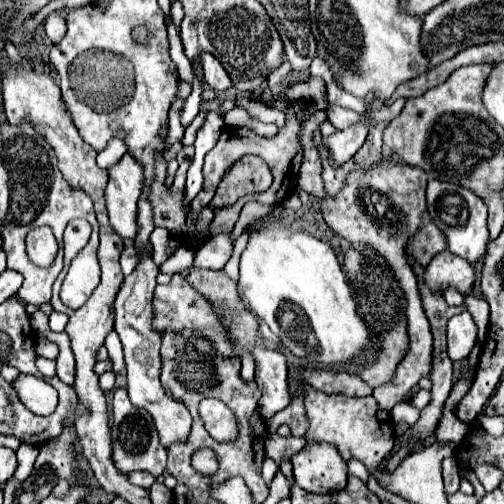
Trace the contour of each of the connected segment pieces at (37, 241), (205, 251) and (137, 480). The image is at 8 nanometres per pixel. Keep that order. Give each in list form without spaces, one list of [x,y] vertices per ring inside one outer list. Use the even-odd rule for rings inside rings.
[[[40,226],[31,230],[26,236],[26,251],[34,264],[48,268],[58,252],[52,230],[48,226]]]
[[[230,234],[212,236],[196,250],[194,266],[208,268],[208,270],[222,270],[232,256],[232,248],[234,248],[234,242]]]
[[[132,472],[132,474],[128,476],[128,480],[130,480],[132,484],[136,484],[136,486],[146,488],[146,490],[156,482],[156,478],[154,478],[150,472]]]

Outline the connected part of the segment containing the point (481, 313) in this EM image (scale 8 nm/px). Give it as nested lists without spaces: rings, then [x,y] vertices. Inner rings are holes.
[[[466,296],[464,298],[464,306],[466,310],[472,314],[472,318],[476,320],[476,326],[480,330],[480,340],[486,340],[488,334],[488,322],[490,322],[490,308],[482,298],[474,298],[474,296]]]

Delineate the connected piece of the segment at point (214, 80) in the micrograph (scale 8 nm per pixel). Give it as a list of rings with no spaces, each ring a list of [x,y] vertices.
[[[202,54],[202,70],[204,70],[204,80],[212,90],[228,90],[232,86],[230,76],[226,74],[224,66],[212,56],[212,54]]]

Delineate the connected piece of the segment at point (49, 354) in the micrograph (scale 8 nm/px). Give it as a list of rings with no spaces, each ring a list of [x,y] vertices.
[[[38,338],[36,340],[35,350],[37,355],[51,360],[56,360],[59,354],[58,346],[46,338]]]

